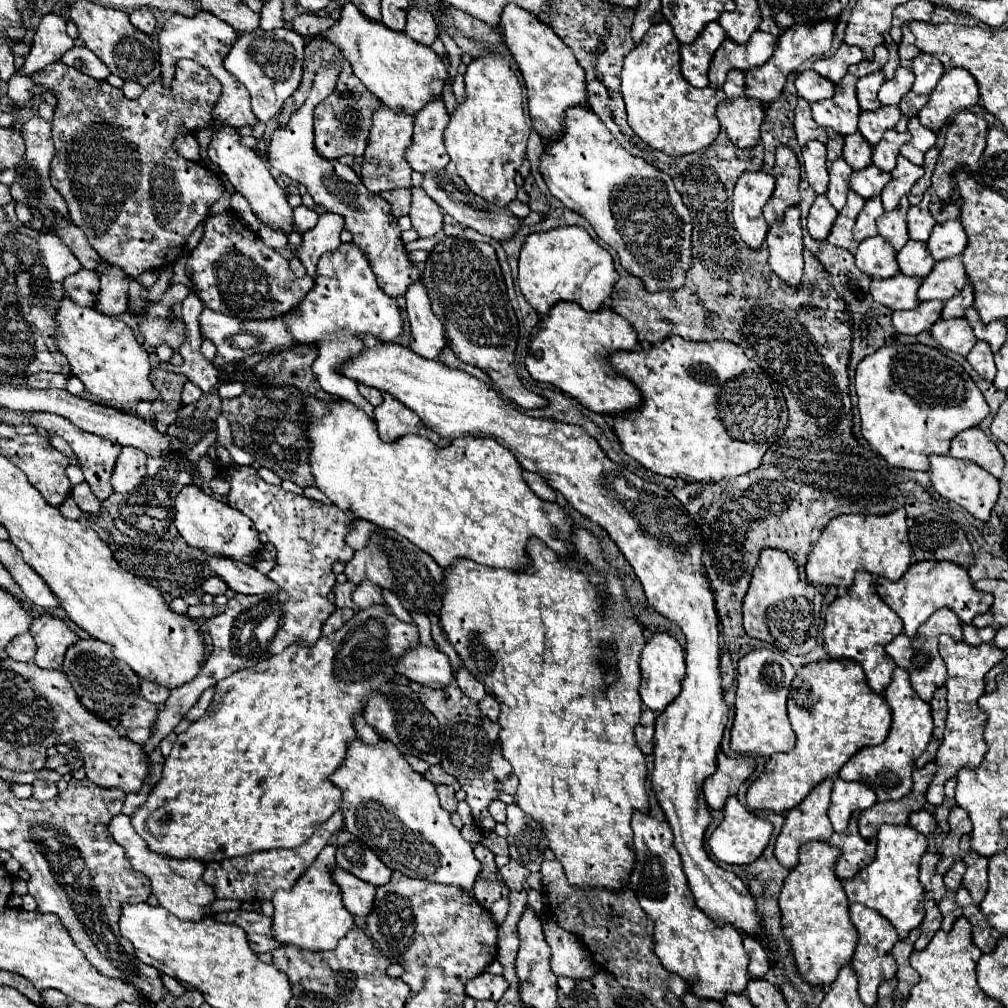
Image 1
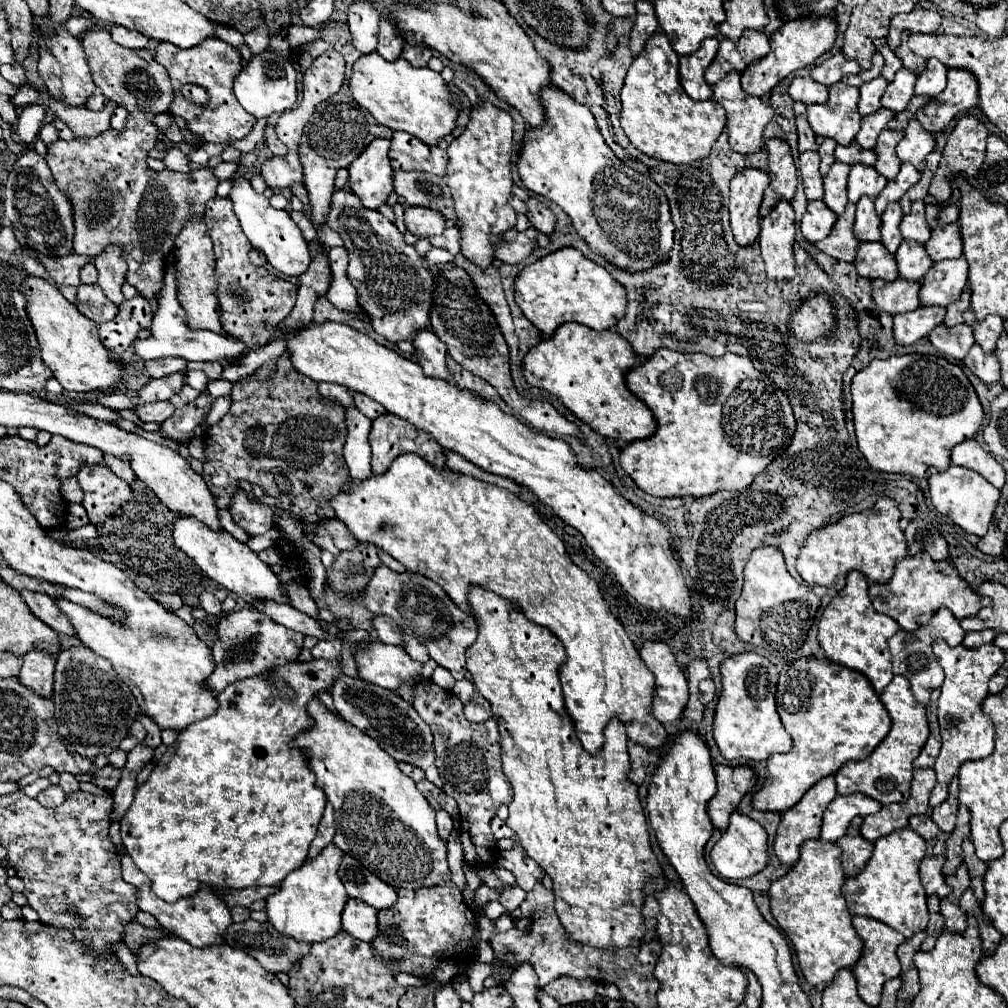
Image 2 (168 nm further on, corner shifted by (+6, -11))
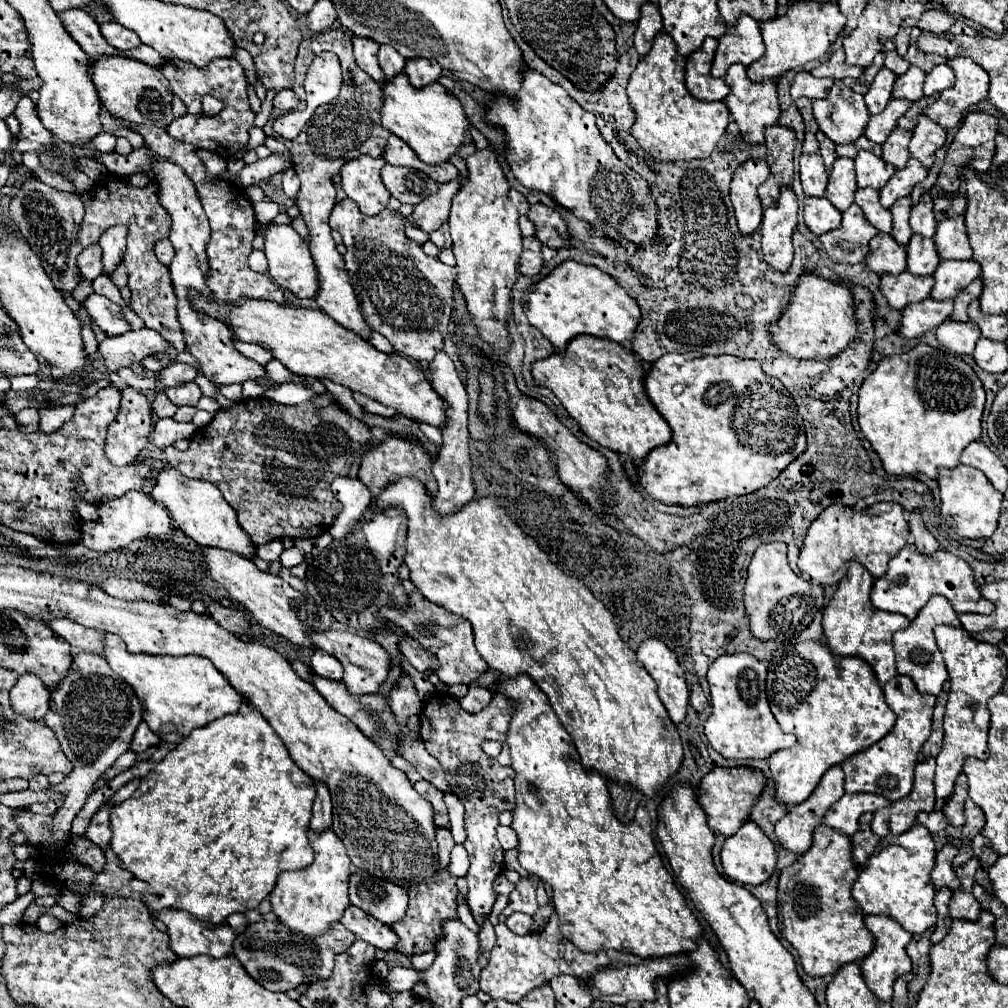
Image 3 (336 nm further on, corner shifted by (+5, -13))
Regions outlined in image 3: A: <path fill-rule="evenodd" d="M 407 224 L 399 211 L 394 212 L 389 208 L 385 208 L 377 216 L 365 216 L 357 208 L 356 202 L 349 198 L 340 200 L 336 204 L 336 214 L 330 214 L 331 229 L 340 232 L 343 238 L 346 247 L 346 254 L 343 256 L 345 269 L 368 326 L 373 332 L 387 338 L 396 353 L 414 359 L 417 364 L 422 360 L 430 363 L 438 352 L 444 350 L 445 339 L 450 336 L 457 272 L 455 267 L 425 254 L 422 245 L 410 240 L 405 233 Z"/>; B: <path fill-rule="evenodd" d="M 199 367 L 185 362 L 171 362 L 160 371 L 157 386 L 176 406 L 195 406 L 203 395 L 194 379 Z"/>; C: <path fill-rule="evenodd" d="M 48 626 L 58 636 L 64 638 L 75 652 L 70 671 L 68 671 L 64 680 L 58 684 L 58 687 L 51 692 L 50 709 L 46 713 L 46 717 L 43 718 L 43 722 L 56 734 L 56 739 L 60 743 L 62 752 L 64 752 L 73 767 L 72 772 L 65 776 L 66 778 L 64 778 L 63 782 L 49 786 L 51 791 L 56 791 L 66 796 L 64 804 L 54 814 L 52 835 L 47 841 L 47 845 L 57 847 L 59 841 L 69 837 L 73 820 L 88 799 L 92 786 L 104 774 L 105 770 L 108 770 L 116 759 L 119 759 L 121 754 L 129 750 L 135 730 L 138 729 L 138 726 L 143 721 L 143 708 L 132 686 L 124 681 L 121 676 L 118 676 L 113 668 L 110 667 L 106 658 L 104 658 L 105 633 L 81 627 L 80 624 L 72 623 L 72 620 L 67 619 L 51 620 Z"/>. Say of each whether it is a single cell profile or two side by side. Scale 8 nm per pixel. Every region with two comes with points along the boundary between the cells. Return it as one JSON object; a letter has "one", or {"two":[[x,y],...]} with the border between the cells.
{"A":"one","B":{"two":[[193,381],[185,381],[163,389]]},"C":{"two":[[75,653],[77,651],[90,651],[102,655]]}}

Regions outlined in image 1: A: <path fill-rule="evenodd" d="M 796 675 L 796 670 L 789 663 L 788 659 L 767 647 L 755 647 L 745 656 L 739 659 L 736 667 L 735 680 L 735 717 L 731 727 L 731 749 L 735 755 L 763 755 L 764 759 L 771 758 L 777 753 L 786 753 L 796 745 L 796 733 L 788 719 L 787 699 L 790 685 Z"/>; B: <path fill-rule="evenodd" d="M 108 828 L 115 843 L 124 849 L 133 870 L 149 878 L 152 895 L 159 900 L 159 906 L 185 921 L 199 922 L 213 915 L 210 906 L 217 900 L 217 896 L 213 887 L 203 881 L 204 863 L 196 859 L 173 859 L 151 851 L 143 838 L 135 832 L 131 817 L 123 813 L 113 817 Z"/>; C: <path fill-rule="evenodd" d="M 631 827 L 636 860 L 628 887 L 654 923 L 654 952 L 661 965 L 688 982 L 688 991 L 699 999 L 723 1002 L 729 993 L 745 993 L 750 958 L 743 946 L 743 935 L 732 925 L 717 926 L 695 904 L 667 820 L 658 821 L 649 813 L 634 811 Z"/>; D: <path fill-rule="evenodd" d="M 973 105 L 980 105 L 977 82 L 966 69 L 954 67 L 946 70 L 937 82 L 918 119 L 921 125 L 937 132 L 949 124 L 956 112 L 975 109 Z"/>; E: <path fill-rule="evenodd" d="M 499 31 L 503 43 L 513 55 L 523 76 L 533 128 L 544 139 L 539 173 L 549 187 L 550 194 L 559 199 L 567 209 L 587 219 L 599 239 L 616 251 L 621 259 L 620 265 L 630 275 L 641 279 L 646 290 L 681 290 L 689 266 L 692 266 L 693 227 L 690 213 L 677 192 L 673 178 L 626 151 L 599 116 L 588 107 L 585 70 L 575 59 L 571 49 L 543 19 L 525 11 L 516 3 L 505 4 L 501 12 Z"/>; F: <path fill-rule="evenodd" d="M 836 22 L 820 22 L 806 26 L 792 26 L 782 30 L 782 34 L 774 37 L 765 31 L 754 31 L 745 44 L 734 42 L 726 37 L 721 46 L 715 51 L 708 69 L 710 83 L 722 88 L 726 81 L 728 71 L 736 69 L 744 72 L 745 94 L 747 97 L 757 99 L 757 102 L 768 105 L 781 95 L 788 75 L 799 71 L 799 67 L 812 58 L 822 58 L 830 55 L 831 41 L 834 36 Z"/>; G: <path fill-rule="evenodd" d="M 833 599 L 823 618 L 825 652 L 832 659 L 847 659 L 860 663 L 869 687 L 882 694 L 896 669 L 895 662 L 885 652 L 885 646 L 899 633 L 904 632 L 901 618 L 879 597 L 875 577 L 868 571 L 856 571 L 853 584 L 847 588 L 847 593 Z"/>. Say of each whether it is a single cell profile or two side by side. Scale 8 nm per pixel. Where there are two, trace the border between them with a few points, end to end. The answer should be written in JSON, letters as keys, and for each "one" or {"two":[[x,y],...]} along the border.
{"A":"one","B":"one","C":"one","D":"one","E":{"two":[[587,105],[577,104],[569,106],[564,111],[563,128],[560,134],[544,140]]},"F":{"two":[[778,39],[770,57],[758,66],[753,66],[744,72]]},"G":"one"}

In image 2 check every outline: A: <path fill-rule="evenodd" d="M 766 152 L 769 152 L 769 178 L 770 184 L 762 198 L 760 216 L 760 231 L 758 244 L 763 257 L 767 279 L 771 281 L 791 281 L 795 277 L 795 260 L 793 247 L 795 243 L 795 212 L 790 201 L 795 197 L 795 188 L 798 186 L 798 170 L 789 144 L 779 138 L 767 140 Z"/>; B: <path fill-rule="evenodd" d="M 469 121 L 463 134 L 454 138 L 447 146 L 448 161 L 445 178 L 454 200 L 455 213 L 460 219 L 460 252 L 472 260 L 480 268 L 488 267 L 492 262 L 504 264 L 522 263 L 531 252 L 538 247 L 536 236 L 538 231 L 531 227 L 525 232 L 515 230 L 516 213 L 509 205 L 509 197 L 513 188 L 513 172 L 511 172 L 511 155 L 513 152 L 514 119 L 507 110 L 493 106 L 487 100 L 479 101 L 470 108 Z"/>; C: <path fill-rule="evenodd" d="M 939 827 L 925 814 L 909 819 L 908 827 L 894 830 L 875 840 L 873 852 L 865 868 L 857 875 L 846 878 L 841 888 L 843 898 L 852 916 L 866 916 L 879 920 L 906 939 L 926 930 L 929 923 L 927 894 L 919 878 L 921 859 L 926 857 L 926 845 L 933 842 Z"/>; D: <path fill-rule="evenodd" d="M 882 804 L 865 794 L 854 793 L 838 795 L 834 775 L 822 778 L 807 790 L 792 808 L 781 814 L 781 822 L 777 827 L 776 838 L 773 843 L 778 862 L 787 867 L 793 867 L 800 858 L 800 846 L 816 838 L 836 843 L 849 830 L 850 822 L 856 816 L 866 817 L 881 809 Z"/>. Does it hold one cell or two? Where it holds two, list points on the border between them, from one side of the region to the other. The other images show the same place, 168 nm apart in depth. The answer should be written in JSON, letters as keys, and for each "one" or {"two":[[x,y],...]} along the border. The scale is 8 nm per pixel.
{"A":{"two":[[789,201],[780,201],[760,219]]},"B":{"two":[[513,229],[509,228],[506,230],[495,243],[493,247],[493,258],[495,261]]},"C":{"two":[[907,827],[910,827],[928,842]]},"D":{"two":[[838,795],[826,806],[821,816],[820,837]]}}

